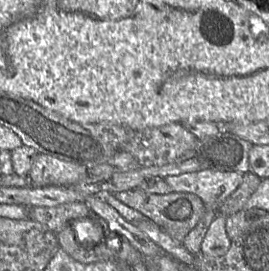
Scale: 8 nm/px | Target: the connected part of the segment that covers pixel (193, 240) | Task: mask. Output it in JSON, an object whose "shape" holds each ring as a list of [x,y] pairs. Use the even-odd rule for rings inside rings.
{"shape":[[[202,170],[165,178],[172,192],[192,193],[205,205],[198,224],[189,232],[182,245],[189,253],[200,252],[201,243],[213,220],[219,215],[222,203],[239,187],[243,174],[217,170]]]}

